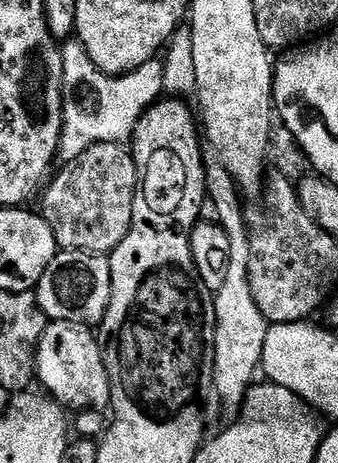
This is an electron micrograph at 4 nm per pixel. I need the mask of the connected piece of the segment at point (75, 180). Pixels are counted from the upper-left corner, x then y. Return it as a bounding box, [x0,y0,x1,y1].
[40,140,139,254]

